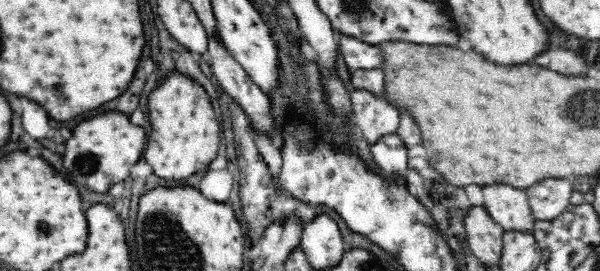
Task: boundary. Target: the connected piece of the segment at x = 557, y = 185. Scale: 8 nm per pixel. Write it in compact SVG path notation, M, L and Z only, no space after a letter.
M547 178L525 189L536 220L551 221L570 207L573 187L567 178Z

